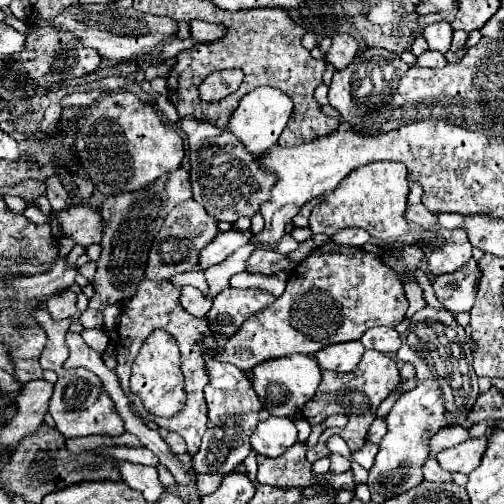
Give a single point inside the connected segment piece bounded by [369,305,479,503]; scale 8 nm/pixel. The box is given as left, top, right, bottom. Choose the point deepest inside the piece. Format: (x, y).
(434, 343)

